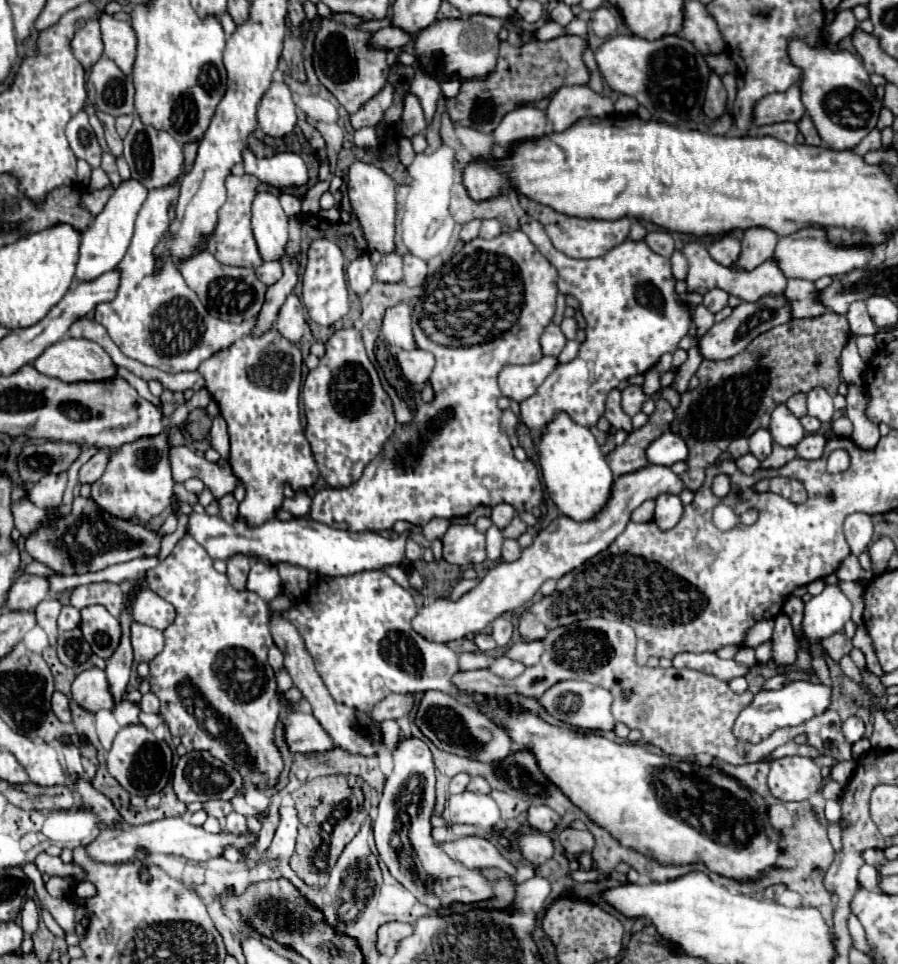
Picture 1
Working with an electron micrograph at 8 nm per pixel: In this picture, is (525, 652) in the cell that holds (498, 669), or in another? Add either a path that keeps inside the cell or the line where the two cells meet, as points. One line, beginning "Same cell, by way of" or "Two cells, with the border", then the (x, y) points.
Two cells, with the border (503, 654), (506, 657), (512, 659), (512, 661), (523, 663), (525, 667)

